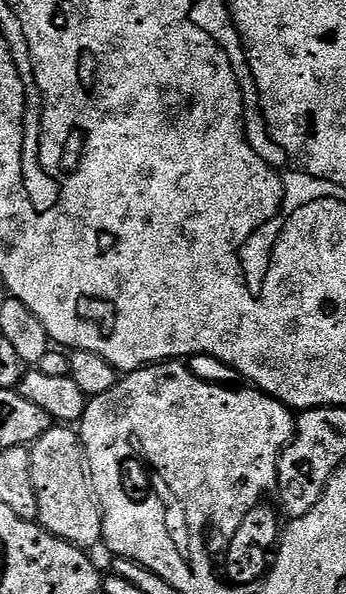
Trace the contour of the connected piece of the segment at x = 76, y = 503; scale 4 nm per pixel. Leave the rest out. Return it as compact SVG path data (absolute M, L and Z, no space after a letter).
M69 425L50 426L47 433L43 433L31 445L31 481L35 481L35 497L37 498L37 519L40 526L57 539L67 541L71 545L82 549L90 549L96 543L102 542L101 537L101 509L93 485L89 482L89 472L85 462L85 448L81 445L80 434Z

